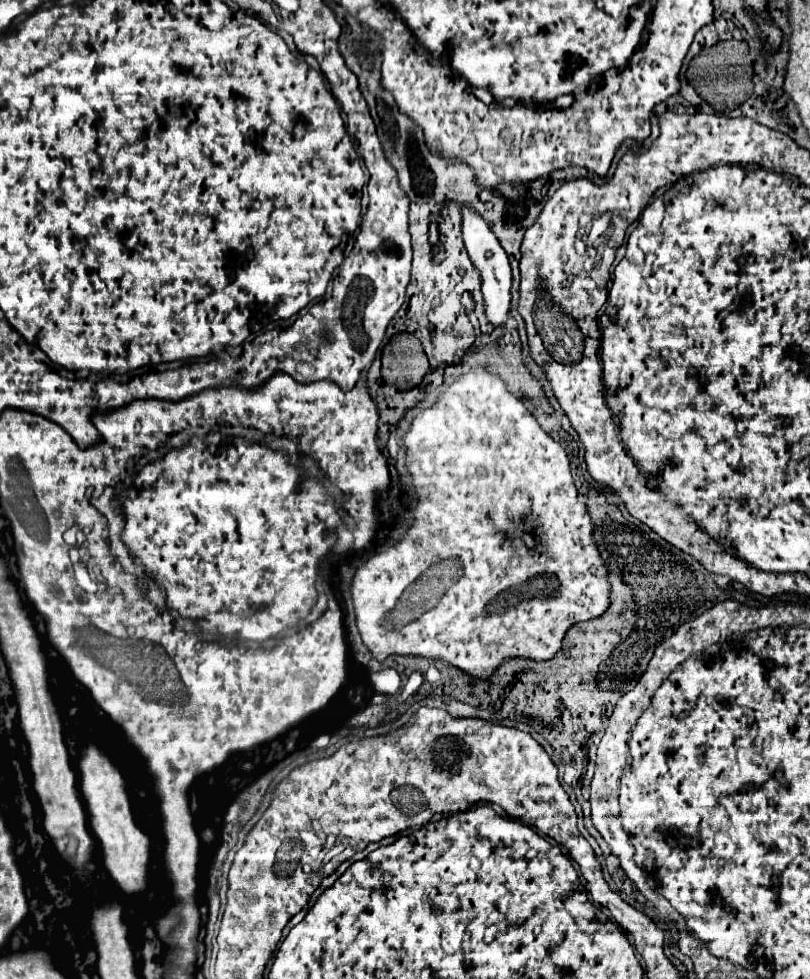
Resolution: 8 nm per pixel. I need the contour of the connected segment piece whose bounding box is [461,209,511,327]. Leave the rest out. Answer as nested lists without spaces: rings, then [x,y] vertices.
[[[463,209],[461,213],[463,213],[463,241],[465,241],[465,247],[469,251],[469,259],[473,261],[475,269],[481,273],[481,293],[483,293],[483,301],[485,301],[485,315],[487,315],[487,319],[493,327],[503,327],[509,319],[509,301],[511,301],[511,295],[509,295],[511,267],[509,267],[507,253],[499,245],[497,237],[489,229],[489,225],[481,219],[481,215],[477,215],[477,211]]]

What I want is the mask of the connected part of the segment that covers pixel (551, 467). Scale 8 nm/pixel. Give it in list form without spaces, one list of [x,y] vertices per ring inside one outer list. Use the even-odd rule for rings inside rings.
[[[473,369],[467,375],[463,375],[439,397],[439,401],[431,409],[421,411],[413,419],[413,427],[403,437],[403,441],[407,445],[406,466],[412,476],[412,486],[419,493],[419,505],[416,505],[414,509],[415,525],[407,531],[407,535],[397,545],[391,545],[388,549],[371,555],[357,569],[357,573],[353,577],[353,585],[351,585],[351,597],[355,603],[357,627],[359,627],[361,639],[377,661],[383,661],[387,655],[393,655],[393,653],[419,655],[419,657],[427,657],[427,659],[441,659],[447,665],[455,665],[473,677],[485,679],[501,665],[501,661],[505,661],[509,657],[527,657],[527,659],[535,659],[535,661],[551,659],[559,651],[563,635],[573,623],[587,621],[587,619],[593,619],[593,617],[605,613],[605,609],[609,607],[609,583],[605,581],[607,569],[605,569],[605,563],[601,561],[601,553],[599,553],[595,541],[591,539],[593,523],[587,515],[587,509],[577,499],[577,489],[575,489],[575,483],[573,483],[573,477],[569,471],[569,457],[549,437],[549,434],[539,427],[535,417],[525,409],[523,401],[505,389],[503,381],[497,375],[493,375],[485,369]],[[495,513],[503,513],[515,524],[523,523],[525,531],[501,533],[495,527],[493,517],[491,517]],[[529,541],[533,541],[535,545],[541,545],[541,551],[535,553],[533,547],[529,545]],[[429,603],[437,603],[437,605],[427,609],[421,616],[421,611]]]

